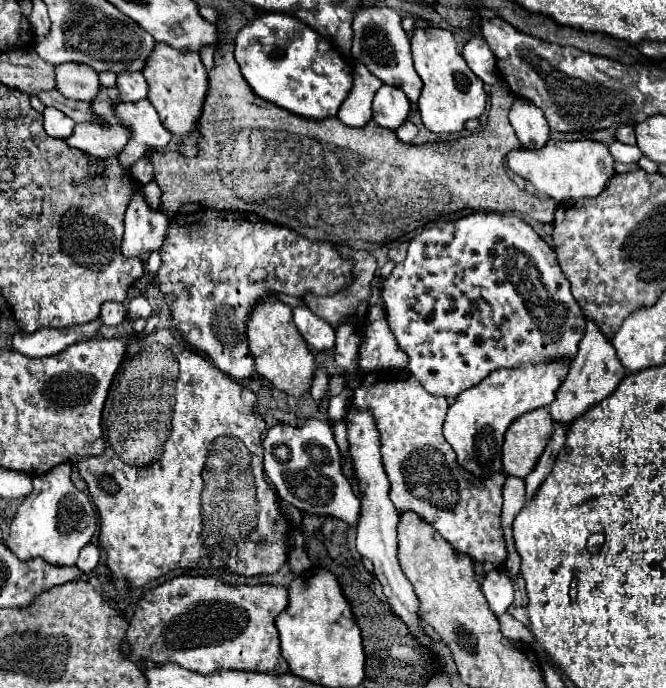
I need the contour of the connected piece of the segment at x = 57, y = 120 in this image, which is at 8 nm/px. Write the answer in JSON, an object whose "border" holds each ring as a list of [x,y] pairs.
{"border":[[[45,108],[43,112],[43,126],[45,126],[45,132],[53,138],[69,138],[73,134],[73,126],[75,122],[63,114],[61,110],[55,110],[55,108]]]}

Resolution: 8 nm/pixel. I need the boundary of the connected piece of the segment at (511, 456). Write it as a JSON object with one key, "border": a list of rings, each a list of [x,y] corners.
{"border":[[[547,408],[531,410],[513,420],[505,432],[503,468],[507,474],[525,478],[543,454],[553,434],[553,418]]]}

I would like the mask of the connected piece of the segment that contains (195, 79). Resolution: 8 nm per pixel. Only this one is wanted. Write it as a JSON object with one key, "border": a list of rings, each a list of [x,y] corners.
{"border":[[[157,42],[149,62],[145,62],[143,76],[149,82],[149,102],[157,108],[163,126],[179,136],[187,136],[201,114],[203,98],[207,92],[207,70],[197,52],[173,50],[165,42]]]}

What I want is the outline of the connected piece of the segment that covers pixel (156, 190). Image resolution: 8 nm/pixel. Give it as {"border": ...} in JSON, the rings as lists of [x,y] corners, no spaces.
{"border":[[[151,180],[149,184],[145,184],[143,192],[145,192],[145,198],[147,198],[149,206],[157,208],[159,206],[159,198],[161,198],[161,188],[157,186],[157,180]]]}

